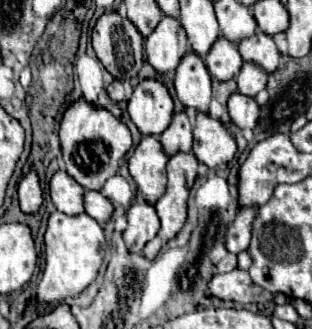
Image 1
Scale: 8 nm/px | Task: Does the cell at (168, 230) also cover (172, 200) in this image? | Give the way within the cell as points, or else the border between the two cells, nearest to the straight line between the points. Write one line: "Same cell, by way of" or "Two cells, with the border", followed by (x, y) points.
Same cell, by way of (165, 214)

